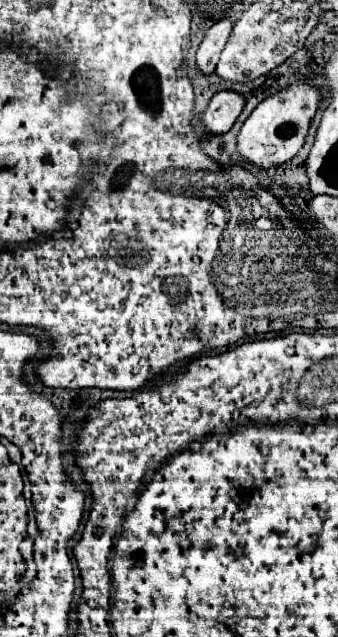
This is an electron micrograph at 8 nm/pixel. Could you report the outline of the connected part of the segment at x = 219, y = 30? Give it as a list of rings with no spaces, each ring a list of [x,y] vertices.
[[[221,19],[205,33],[201,45],[197,47],[197,57],[195,57],[195,65],[203,75],[209,75],[215,71],[219,55],[227,43],[229,31],[231,31],[231,21]]]

